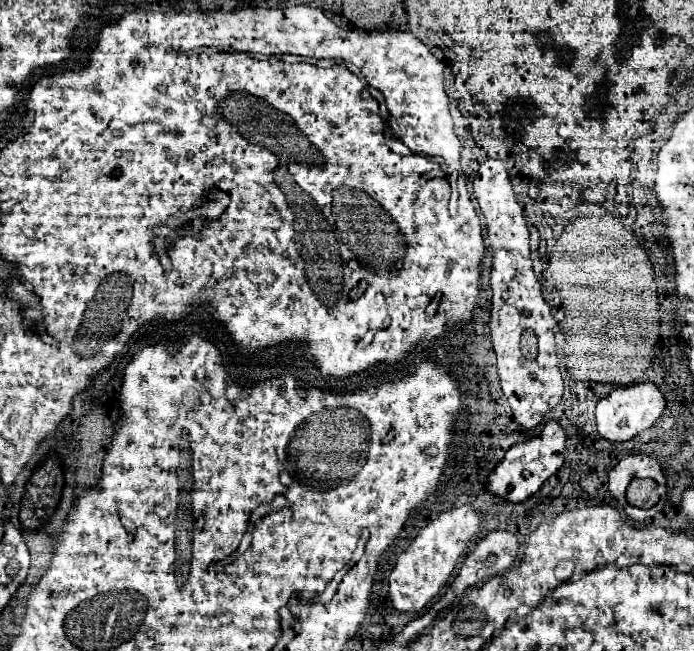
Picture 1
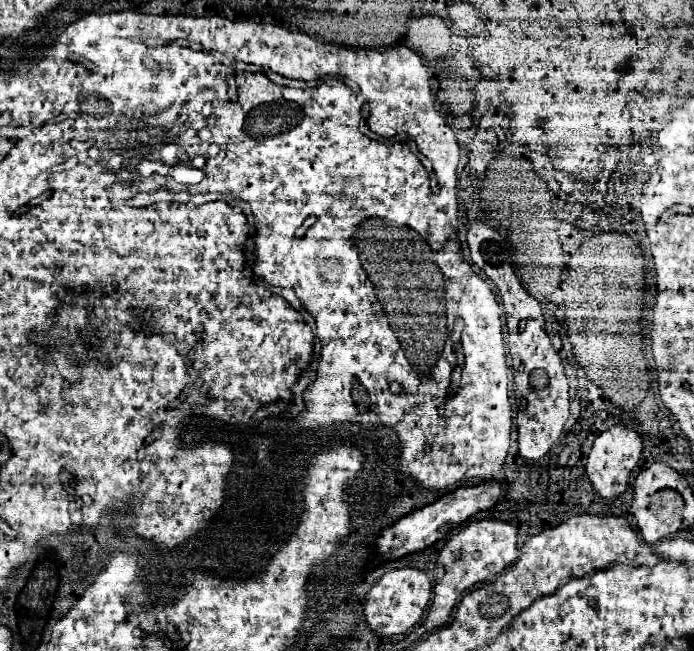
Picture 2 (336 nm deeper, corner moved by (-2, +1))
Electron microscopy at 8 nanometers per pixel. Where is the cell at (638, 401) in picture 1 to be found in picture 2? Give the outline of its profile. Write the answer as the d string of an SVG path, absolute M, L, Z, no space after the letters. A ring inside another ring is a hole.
M615 426L611 430L599 434L595 438L595 444L593 444L591 454L587 458L587 464L585 464L585 474L587 474L587 480L589 480L591 488L607 502L611 502L613 498L623 494L629 486L629 476L639 462L641 450L643 450L641 436L633 430L623 428L623 426Z

